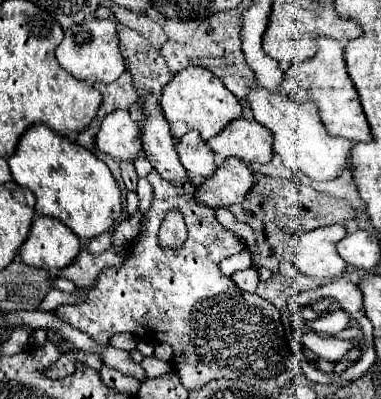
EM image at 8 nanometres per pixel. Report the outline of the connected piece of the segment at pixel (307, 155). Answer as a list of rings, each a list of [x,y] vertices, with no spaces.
[[[256,86],[248,94],[248,102],[254,114],[254,120],[266,126],[274,138],[273,152],[281,158],[285,166],[286,180],[302,182],[311,186],[313,182],[330,182],[340,176],[344,168],[350,166],[350,150],[354,142],[346,138],[334,138],[326,132],[318,108],[312,102],[296,102],[286,94],[272,94],[266,88]]]

